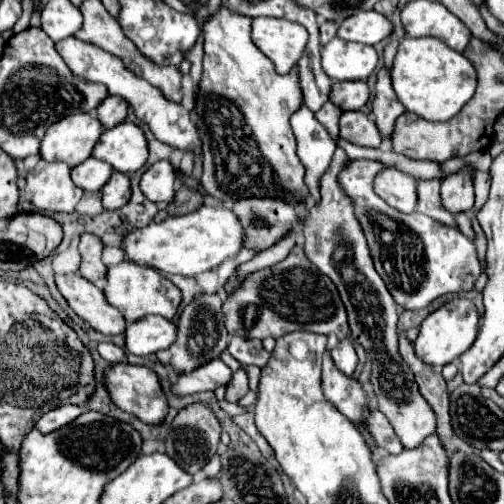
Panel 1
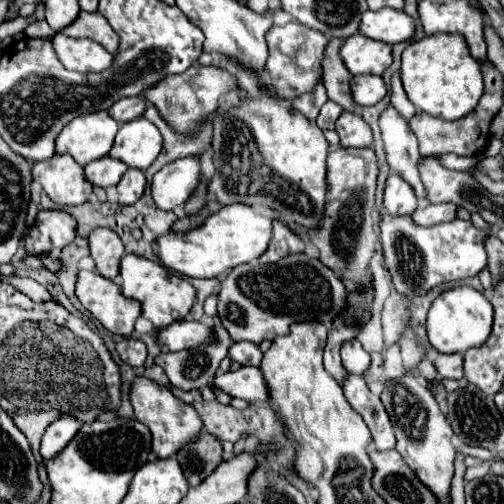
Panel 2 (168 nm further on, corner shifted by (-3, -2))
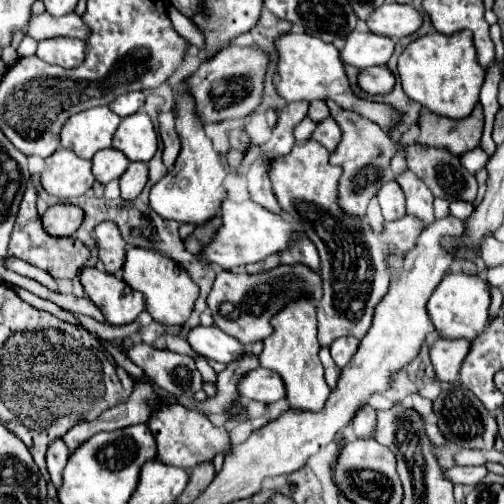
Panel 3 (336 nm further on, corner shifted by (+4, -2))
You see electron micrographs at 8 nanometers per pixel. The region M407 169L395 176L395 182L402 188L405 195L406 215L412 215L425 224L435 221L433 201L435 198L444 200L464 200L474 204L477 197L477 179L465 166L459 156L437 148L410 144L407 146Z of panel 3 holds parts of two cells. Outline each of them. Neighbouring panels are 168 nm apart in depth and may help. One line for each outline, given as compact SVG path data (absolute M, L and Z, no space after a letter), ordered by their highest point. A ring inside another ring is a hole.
M410 144L407 146L407 169L416 173L419 180L425 184L434 198L444 198L444 200L464 200L474 204L477 197L477 179L465 166L462 166L459 156L454 156L451 152L437 148L421 146L421 144Z
M410 169L400 172L394 179L405 195L406 215L419 218L427 225L432 224L432 221L435 221L433 210L435 198L429 188Z

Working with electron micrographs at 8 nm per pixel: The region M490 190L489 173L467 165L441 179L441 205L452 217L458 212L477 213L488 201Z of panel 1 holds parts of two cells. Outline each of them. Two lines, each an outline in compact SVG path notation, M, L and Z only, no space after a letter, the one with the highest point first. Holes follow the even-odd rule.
M472 165L464 166L458 172L441 179L441 205L450 216L455 213L470 213L475 201L474 173L477 170Z
M477 171L474 173L475 201L471 208L471 212L477 213L482 206L488 201L491 190L491 181L488 172Z

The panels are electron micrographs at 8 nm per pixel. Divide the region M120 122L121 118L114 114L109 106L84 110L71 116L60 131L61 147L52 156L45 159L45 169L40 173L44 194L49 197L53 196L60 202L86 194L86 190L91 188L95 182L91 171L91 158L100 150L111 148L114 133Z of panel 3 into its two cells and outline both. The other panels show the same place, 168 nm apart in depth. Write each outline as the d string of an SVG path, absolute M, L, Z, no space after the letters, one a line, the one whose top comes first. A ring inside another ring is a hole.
M109 106L78 112L61 128L61 147L72 150L80 159L91 160L96 152L111 148L120 122L121 118Z
M59 147L58 151L46 158L46 165L40 173L44 194L60 202L80 197L92 187L92 161L80 159L72 150Z

